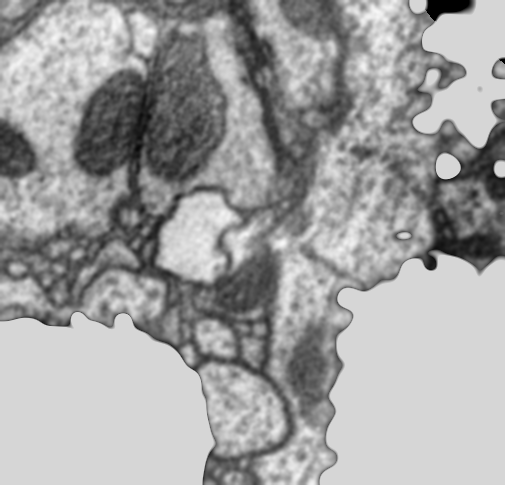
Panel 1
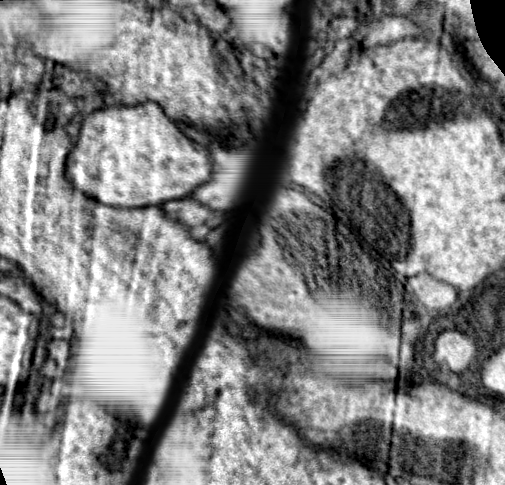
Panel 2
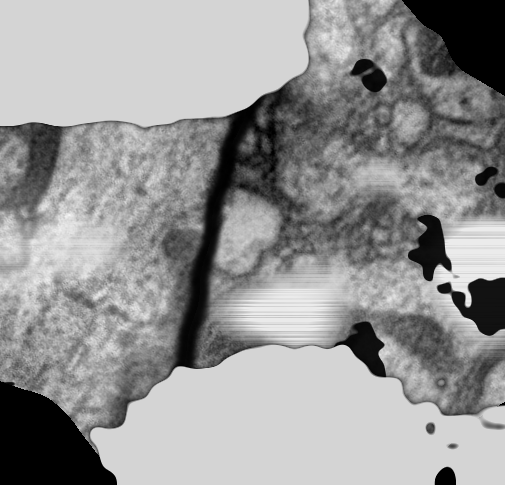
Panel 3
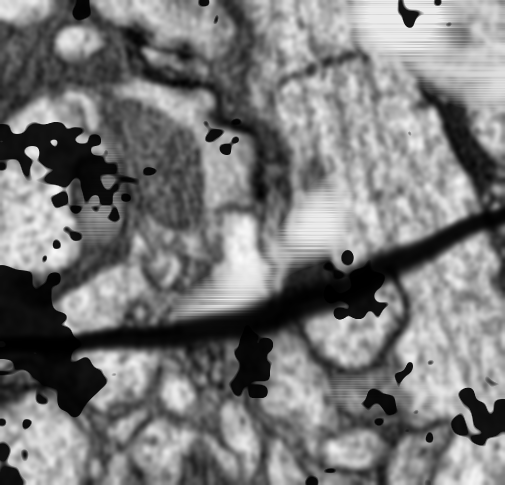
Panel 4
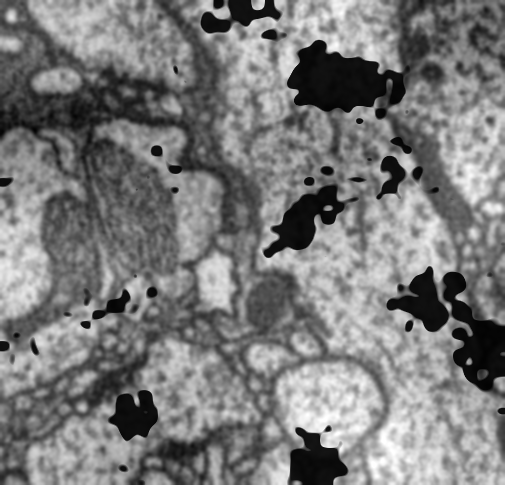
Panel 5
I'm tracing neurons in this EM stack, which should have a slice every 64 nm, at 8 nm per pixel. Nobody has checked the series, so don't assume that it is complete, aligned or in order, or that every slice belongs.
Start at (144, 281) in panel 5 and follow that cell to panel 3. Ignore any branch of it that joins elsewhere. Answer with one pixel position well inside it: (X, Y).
(307, 265)

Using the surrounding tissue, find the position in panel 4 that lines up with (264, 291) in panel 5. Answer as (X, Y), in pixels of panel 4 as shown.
(298, 273)

